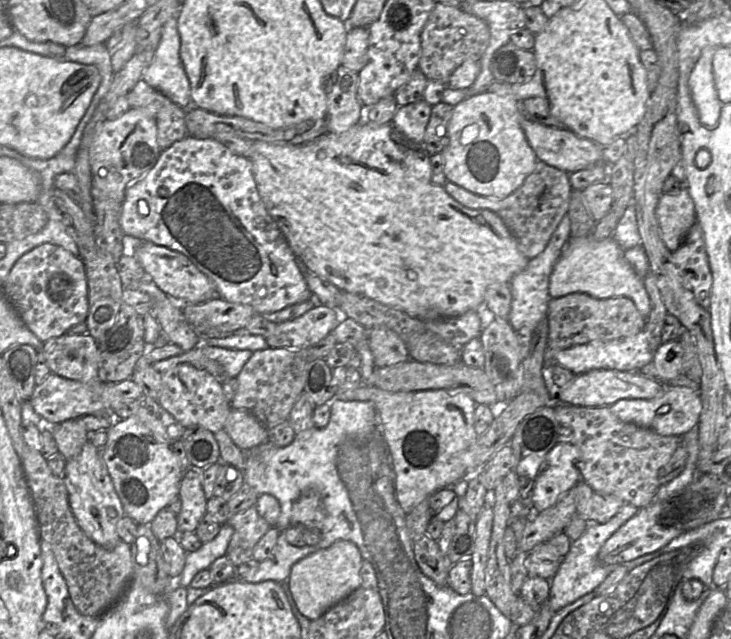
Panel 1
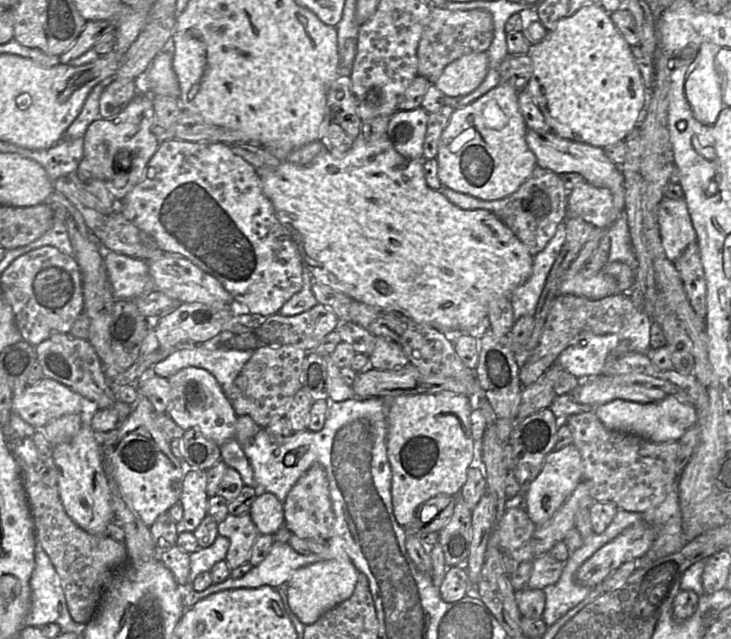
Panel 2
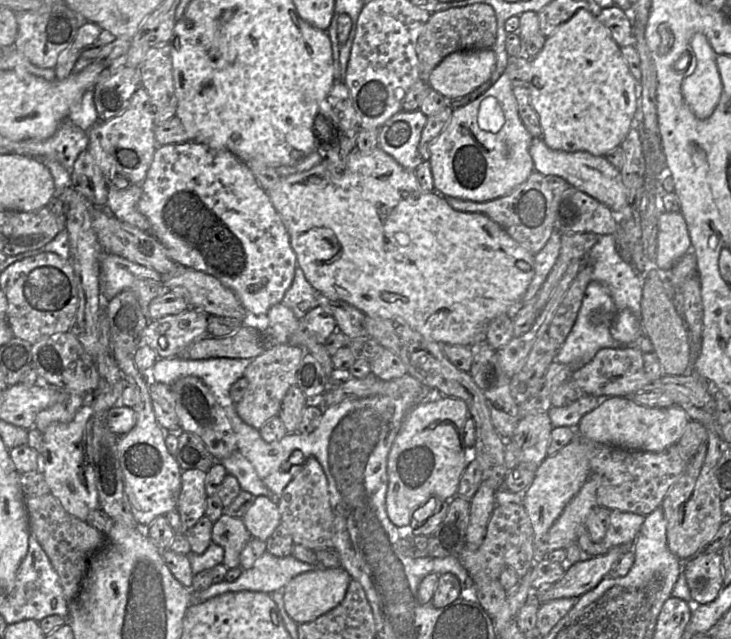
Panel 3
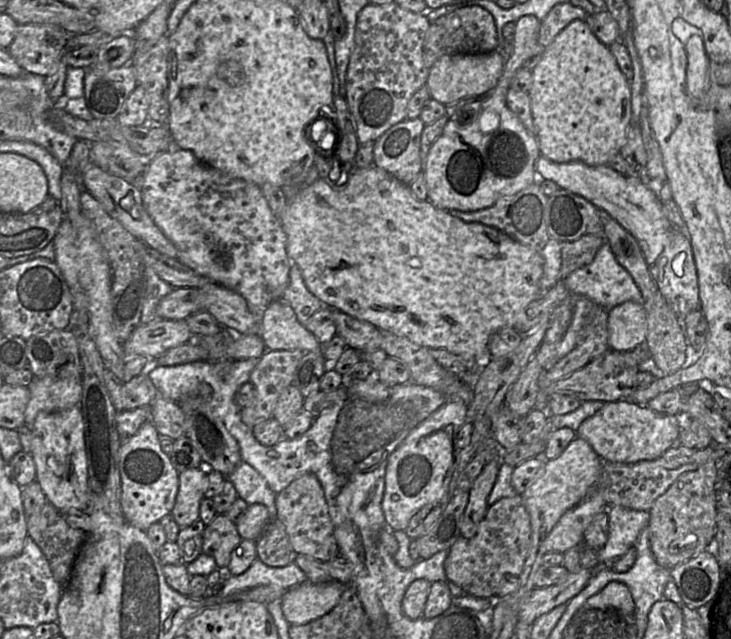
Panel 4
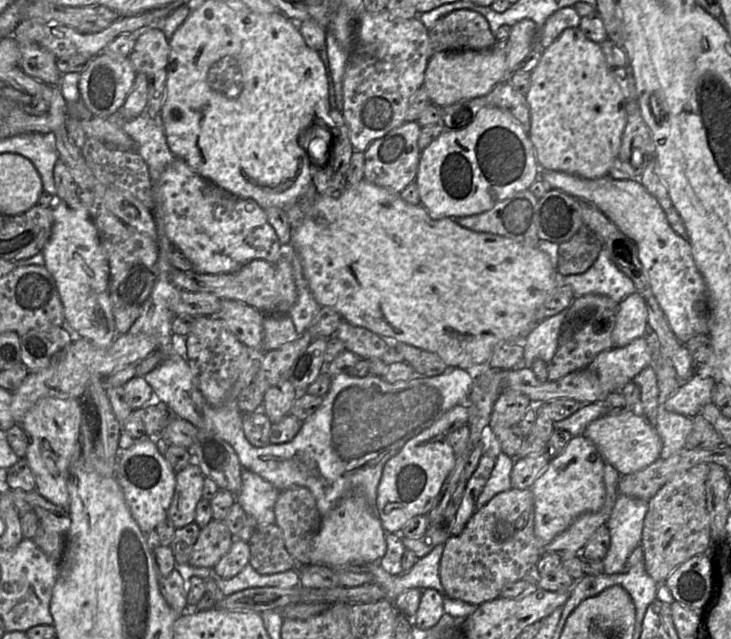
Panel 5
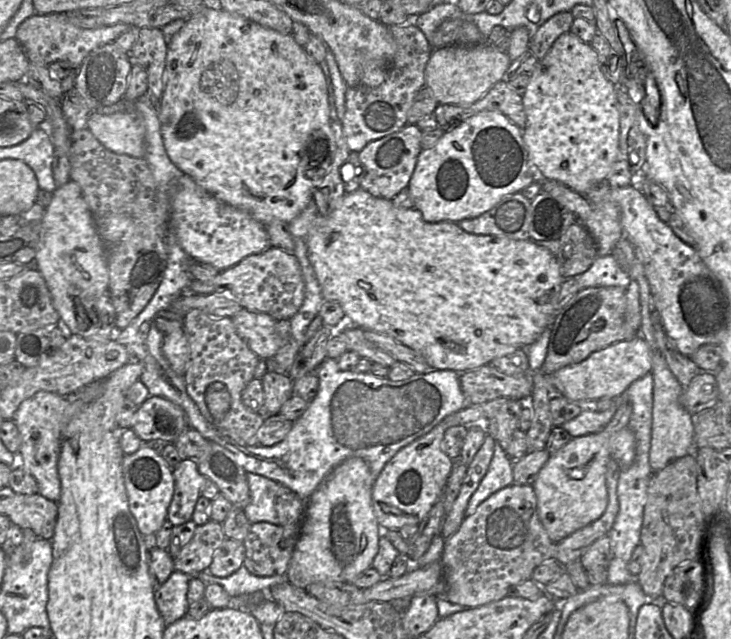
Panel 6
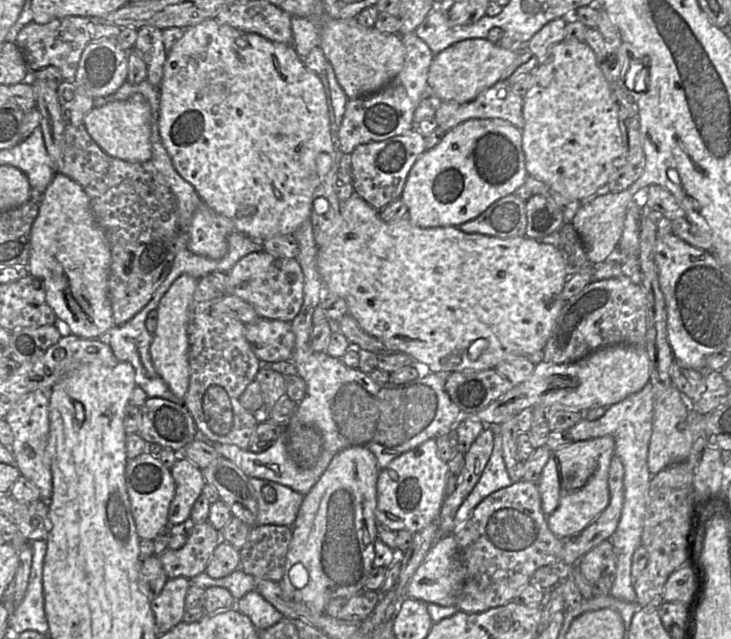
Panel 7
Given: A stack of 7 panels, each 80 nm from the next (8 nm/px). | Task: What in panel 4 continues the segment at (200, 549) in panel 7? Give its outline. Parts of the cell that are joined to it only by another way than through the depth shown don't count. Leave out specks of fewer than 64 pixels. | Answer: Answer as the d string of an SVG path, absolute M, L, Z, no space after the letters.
M217 514L204 529L202 553L215 559L217 569L225 570L230 563L232 551L241 540L237 525L225 514Z

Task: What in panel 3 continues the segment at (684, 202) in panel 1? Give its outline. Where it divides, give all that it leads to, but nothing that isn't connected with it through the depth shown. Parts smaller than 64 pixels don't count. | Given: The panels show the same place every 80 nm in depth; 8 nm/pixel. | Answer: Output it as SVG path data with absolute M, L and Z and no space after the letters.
M661 211L658 216L657 257L655 263L662 270L670 270L691 251L691 238L681 212Z

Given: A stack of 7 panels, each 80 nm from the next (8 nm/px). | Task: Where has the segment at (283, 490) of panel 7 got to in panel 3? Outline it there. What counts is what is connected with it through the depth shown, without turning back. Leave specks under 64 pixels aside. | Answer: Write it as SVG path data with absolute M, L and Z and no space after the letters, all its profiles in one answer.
M238 450L220 462L224 465L227 474L237 478L241 490L251 493L254 497L266 496L277 503L278 499L261 481L253 465Z

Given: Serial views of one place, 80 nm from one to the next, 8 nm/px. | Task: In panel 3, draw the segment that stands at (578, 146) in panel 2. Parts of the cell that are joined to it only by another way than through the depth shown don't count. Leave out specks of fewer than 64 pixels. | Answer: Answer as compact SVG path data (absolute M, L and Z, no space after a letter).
M534 138L530 148L534 170L544 176L557 176L602 204L609 207L617 217L631 217L628 192L622 182L620 171L606 157L595 156L585 151L565 152L549 148L542 138Z

